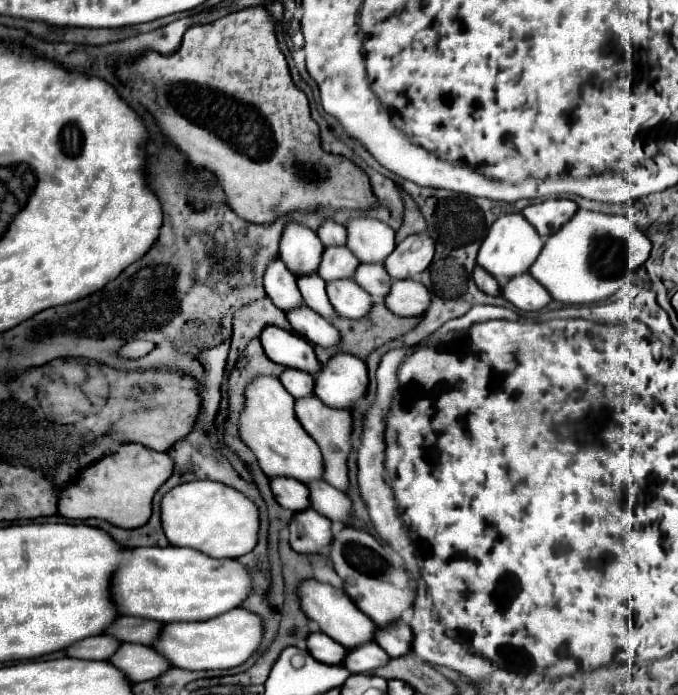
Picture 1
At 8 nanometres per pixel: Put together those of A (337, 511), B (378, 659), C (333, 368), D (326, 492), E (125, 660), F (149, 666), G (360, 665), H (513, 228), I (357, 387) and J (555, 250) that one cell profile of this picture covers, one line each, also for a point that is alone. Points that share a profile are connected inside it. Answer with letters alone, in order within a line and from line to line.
A D
B G
C I
E F
H
J

